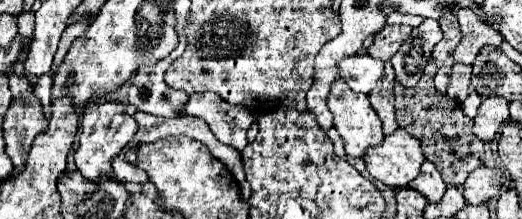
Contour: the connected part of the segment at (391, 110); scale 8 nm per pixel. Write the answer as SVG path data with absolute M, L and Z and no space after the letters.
M385 62L385 72L383 78L375 84L375 88L369 92L369 102L377 116L383 122L383 134L391 134L399 128L395 120L395 96L393 96L393 86L395 86L395 70L391 62Z

